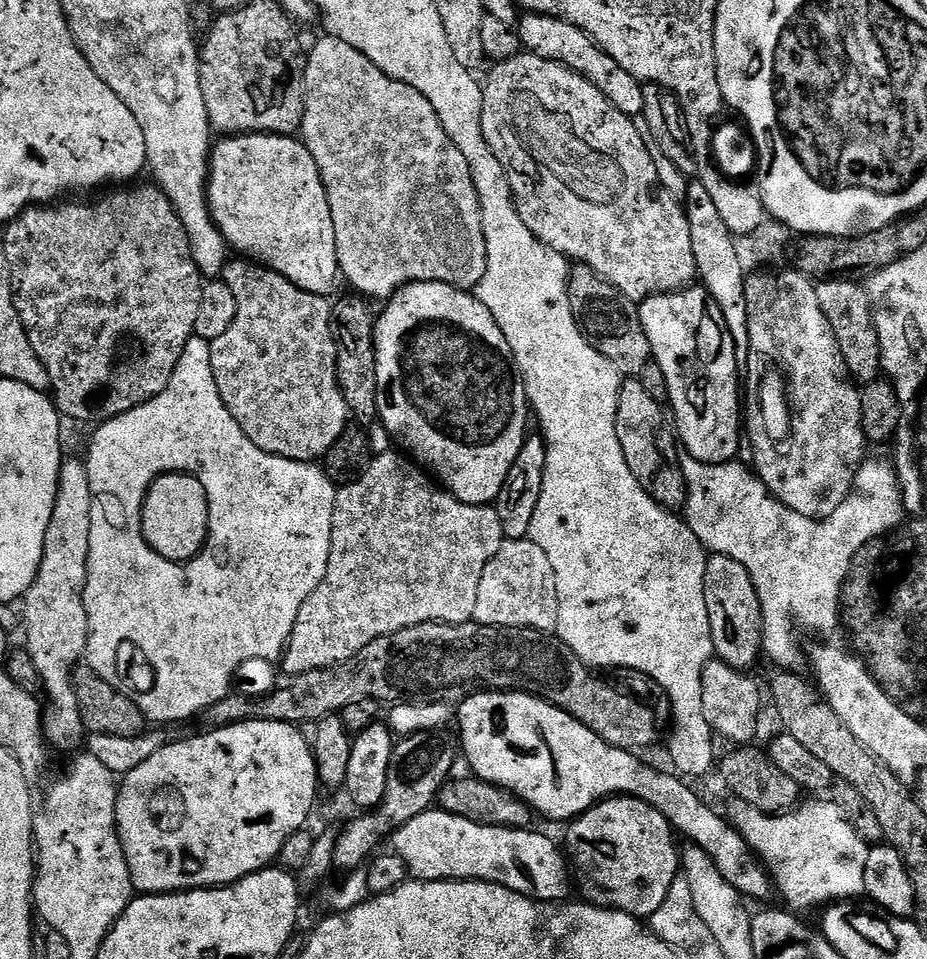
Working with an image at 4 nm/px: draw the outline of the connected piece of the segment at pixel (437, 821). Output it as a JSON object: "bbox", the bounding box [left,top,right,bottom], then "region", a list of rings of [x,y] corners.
{"bbox":[395,810,568,902],"region":[[[425,810],[395,833],[395,855],[404,860],[417,881],[481,880],[501,884],[534,900],[560,902],[568,892],[565,853],[548,836],[528,828],[499,828],[479,824],[443,810]]]}

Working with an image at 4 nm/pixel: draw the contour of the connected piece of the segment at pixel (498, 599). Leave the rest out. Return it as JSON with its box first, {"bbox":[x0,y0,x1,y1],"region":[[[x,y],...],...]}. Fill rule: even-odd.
{"bbox":[473,539,560,634],"region":[[[507,539],[499,554],[487,564],[473,619],[494,628],[522,628],[548,634],[559,627],[560,595],[554,566],[546,552],[531,539],[514,539]]]}

